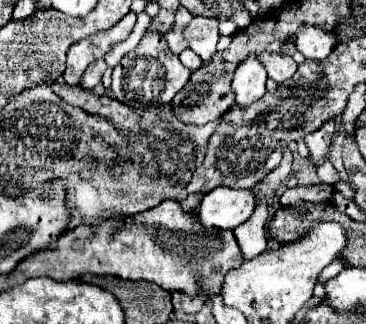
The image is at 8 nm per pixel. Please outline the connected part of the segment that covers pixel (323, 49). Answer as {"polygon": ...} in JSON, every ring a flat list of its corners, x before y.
{"polygon":[[302,26,300,32,294,36,294,44,298,52,302,52,306,58,312,60,324,60,336,46,334,32,324,32,314,26]]}

